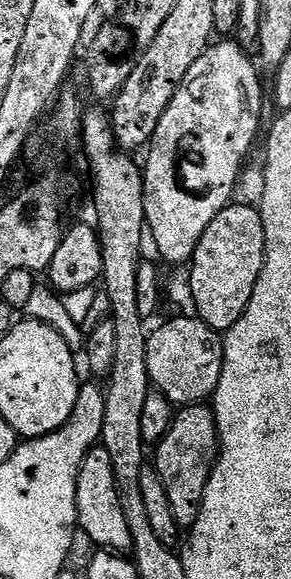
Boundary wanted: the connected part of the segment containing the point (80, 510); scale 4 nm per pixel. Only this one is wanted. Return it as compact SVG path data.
M93 446L92 450L85 453L80 471L76 474L74 519L77 524L80 522L81 529L97 543L97 548L111 549L117 553L132 551L132 534L120 507L120 494L116 492L114 461L110 461L110 453L103 446Z

